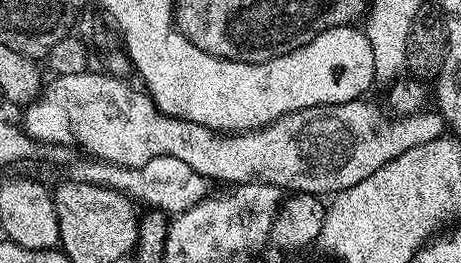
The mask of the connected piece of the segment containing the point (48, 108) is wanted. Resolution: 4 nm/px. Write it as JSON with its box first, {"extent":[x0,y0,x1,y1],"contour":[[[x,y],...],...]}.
{"extent":[21,70,445,198],"contour":[[[103,70],[55,76],[52,81],[52,84],[50,81],[40,91],[39,99],[22,109],[21,127],[28,136],[38,140],[40,145],[62,146],[72,150],[80,148],[81,151],[88,152],[88,157],[105,160],[108,164],[122,168],[140,168],[145,166],[145,162],[158,156],[181,158],[185,166],[193,166],[193,170],[212,182],[224,180],[224,185],[227,186],[268,184],[281,190],[292,188],[290,191],[295,194],[320,198],[330,198],[337,192],[349,190],[349,186],[357,186],[357,182],[369,178],[369,174],[381,170],[381,166],[405,154],[405,150],[413,150],[413,146],[429,142],[431,136],[435,138],[435,133],[440,132],[439,127],[445,124],[443,117],[435,110],[424,111],[422,114],[399,114],[394,117],[395,121],[387,120],[386,114],[377,105],[366,104],[368,101],[360,98],[290,112],[264,128],[255,128],[251,132],[224,134],[214,132],[212,128],[206,128],[197,122],[166,116],[159,111],[146,91],[138,87],[130,88],[126,79]]]}

